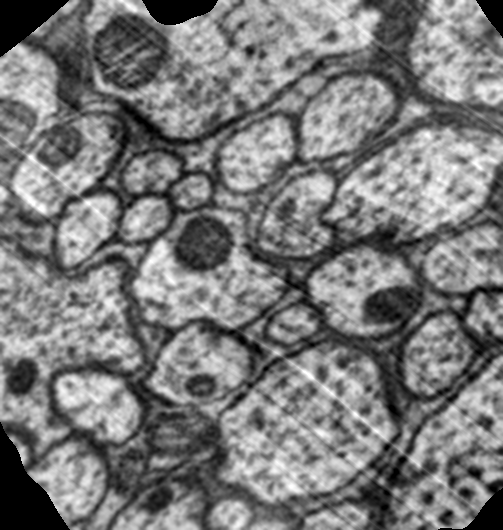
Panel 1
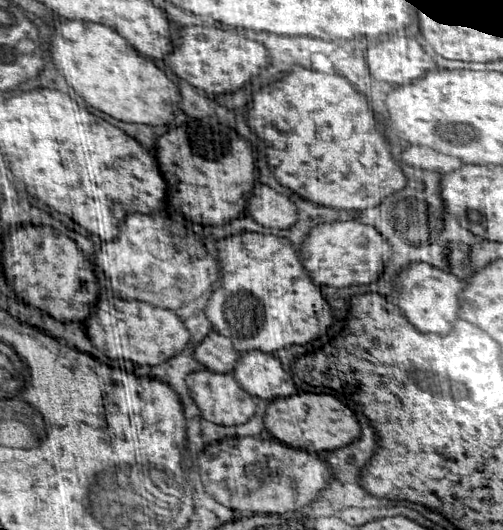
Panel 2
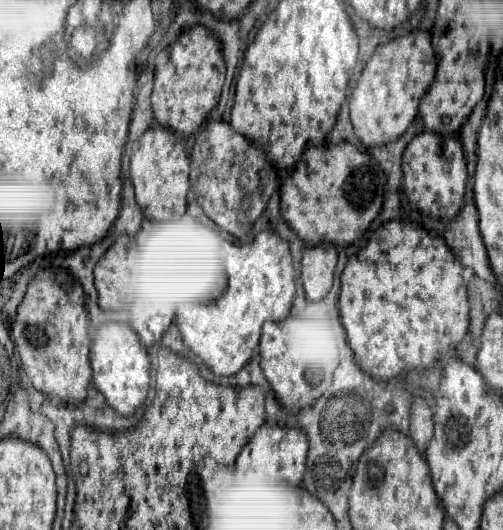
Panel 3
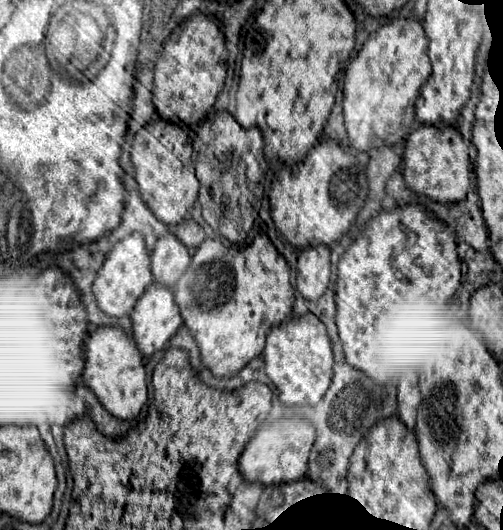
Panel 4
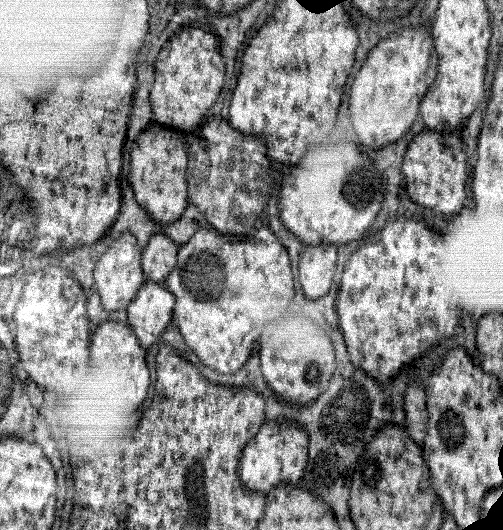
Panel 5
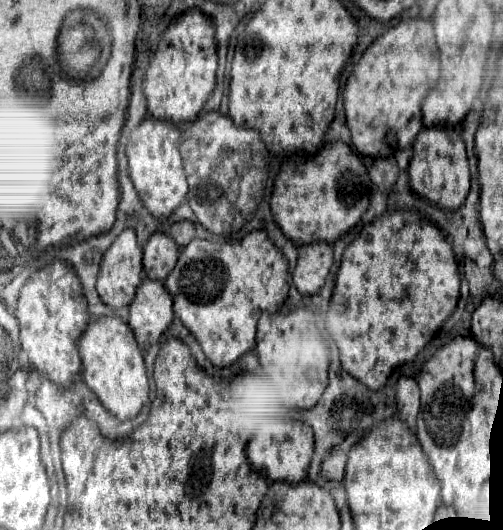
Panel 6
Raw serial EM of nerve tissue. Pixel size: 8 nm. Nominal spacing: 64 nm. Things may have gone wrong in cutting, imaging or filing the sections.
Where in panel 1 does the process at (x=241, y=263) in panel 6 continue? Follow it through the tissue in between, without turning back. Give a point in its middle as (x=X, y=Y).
(x=203, y=269)

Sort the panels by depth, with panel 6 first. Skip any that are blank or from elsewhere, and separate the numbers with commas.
6, 4, 2, 5, 3, 1

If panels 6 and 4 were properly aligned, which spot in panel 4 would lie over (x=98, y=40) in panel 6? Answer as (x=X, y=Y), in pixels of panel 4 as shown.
(x=94, y=40)

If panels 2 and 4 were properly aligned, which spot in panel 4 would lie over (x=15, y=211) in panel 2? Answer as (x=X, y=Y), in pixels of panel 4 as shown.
(x=233, y=22)

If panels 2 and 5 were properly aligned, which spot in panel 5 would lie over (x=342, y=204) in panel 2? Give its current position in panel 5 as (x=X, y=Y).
(x=343, y=336)

